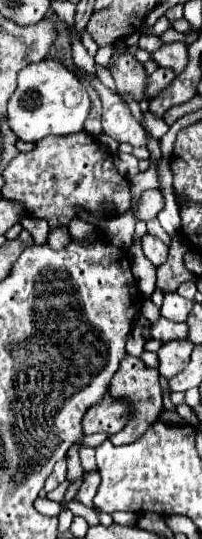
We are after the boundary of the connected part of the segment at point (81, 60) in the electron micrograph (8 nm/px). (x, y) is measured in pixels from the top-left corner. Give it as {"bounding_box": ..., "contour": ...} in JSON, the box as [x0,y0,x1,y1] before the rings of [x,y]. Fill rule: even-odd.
{"bounding_box":[71,40,97,78],"contour":[[[77,40],[75,44],[71,44],[71,50],[73,50],[73,62],[77,64],[77,68],[85,68],[87,74],[91,74],[91,76],[97,78],[97,64],[95,64],[93,56],[87,54],[85,46]]]}

